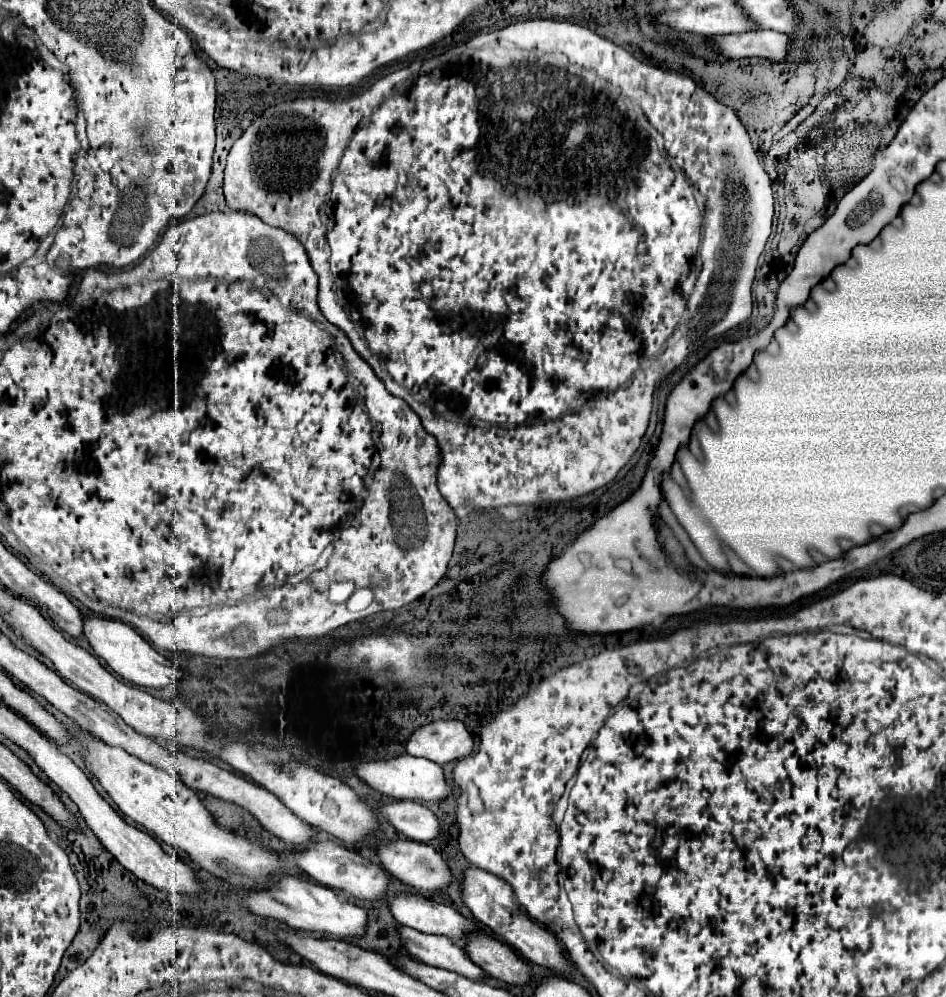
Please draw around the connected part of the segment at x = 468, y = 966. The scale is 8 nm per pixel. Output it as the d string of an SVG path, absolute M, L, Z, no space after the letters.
M399 925L397 933L399 933L407 953L411 957L415 957L417 961L421 961L425 965L447 969L447 971L455 971L473 981L483 981L483 975L485 975L483 969L479 965L475 965L467 957L467 953L459 945L455 945L449 937L427 935L427 933L421 933L421 931L405 927L405 925Z

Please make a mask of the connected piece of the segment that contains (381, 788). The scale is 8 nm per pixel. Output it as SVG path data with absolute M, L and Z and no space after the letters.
M409 753L391 757L391 759L361 759L355 767L359 779L363 779L371 789L393 797L393 799L411 799L411 801L441 801L449 795L451 787L445 783L443 769L423 757L413 757Z

